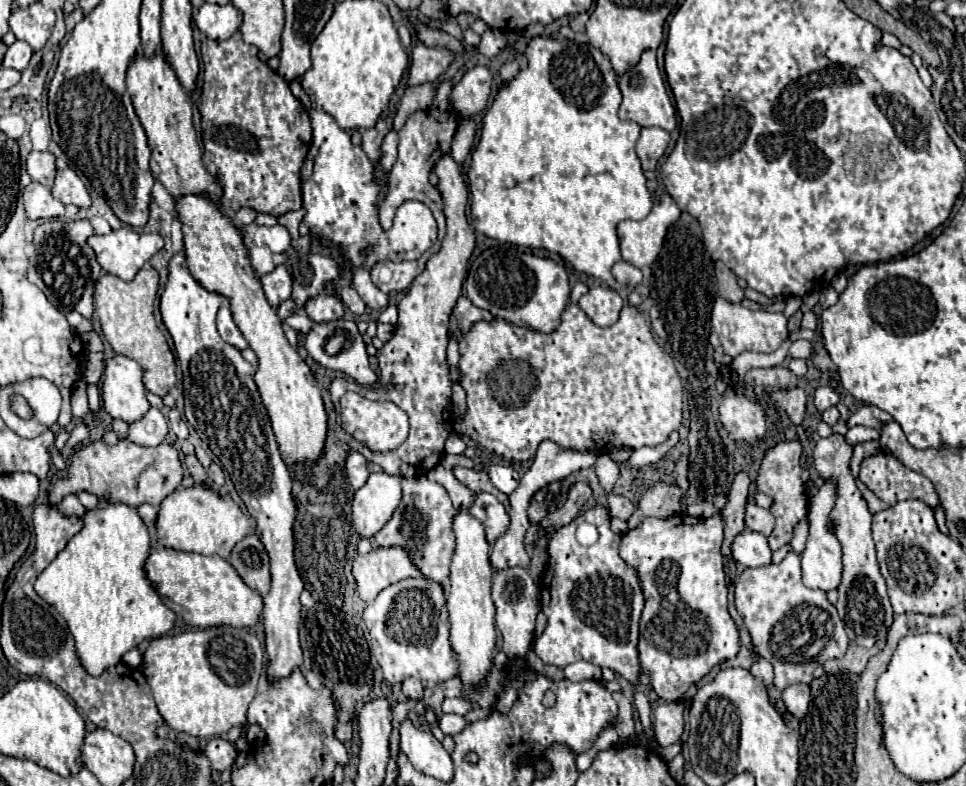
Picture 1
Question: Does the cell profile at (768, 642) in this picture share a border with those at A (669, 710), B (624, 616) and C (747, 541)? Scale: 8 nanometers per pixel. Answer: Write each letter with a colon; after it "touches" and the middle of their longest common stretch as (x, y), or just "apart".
A: apart
B: apart
C: touches (759, 566)

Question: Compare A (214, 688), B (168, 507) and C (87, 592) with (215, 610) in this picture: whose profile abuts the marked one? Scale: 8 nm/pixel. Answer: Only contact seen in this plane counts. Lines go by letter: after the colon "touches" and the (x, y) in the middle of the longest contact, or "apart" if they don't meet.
A: touches (218, 625)
B: touches (193, 552)
C: touches (155, 588)

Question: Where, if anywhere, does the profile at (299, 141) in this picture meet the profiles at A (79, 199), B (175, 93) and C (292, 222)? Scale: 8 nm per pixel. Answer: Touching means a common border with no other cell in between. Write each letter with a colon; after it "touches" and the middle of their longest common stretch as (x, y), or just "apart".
A: apart
B: touches (208, 171)
C: touches (289, 211)

